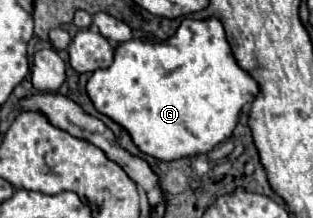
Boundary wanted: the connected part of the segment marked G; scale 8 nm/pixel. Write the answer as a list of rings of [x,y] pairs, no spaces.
[[[209,17],[209,19],[183,19],[183,23],[179,25],[179,29],[169,39],[165,39],[165,41],[145,41],[145,39],[125,41],[125,43],[121,43],[117,47],[113,65],[107,67],[107,69],[97,69],[91,75],[91,79],[87,81],[87,95],[91,97],[91,101],[99,109],[99,113],[111,117],[115,123],[119,123],[121,127],[125,127],[129,131],[133,143],[141,149],[141,153],[151,155],[151,157],[157,157],[161,161],[173,161],[173,159],[179,159],[179,157],[189,157],[189,155],[197,155],[197,153],[209,153],[221,141],[229,139],[231,133],[233,133],[233,129],[237,127],[239,113],[241,113],[243,105],[245,103],[251,103],[253,97],[257,97],[257,93],[259,93],[257,81],[253,81],[253,77],[249,77],[249,73],[243,71],[239,67],[239,63],[235,61],[235,57],[233,57],[233,53],[229,49],[229,43],[225,39],[225,29],[219,23],[219,19],[215,19],[215,17]]]

